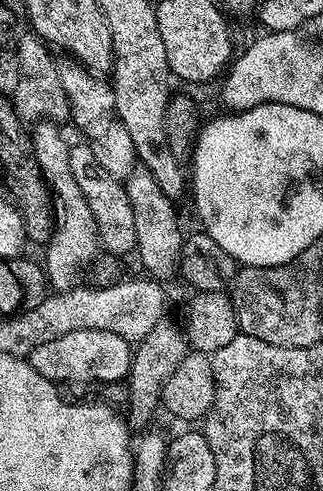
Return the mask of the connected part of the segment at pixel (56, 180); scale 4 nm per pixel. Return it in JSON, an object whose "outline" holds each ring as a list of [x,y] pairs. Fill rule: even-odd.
{"outline":[[[38,123],[32,131],[32,154],[38,164],[39,172],[52,194],[53,225],[50,240],[45,244],[44,271],[50,289],[55,292],[74,290],[80,285],[81,277],[94,260],[97,252],[100,253],[99,233],[93,212],[89,209],[88,201],[81,195],[81,188],[70,171],[69,152],[70,143],[66,142],[61,134],[62,130],[56,123]]]}

